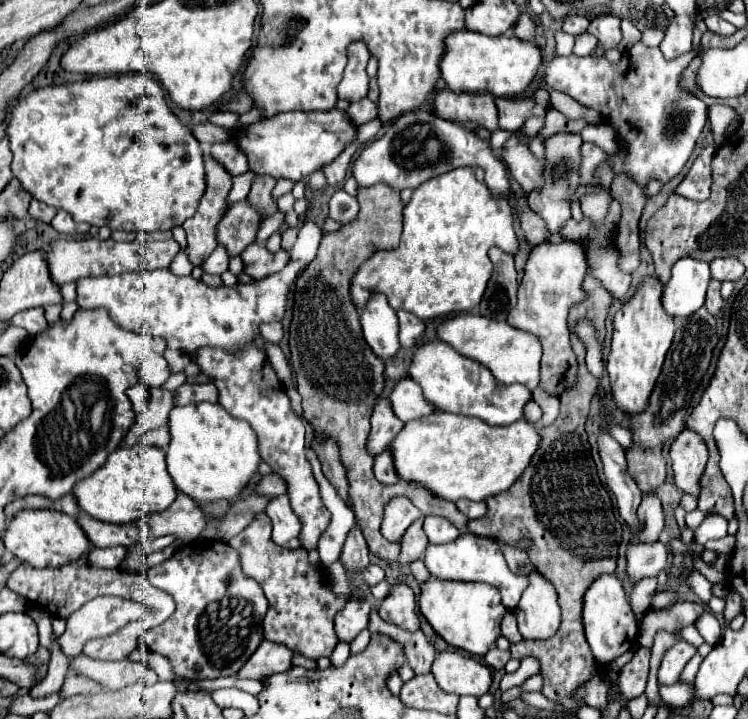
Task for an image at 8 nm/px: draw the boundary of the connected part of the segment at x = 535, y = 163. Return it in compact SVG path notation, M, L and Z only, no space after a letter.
M510 139L506 141L506 145L502 147L500 157L504 159L504 163L508 165L512 177L522 185L524 191L530 193L530 189L542 189L544 185L544 177L542 177L542 163L528 151L524 141L518 139Z

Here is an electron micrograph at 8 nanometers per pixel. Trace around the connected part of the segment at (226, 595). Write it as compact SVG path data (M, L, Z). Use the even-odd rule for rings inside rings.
M200 539L180 547L172 559L154 565L146 577L156 589L174 597L176 611L160 627L144 633L150 651L170 659L176 675L216 679L236 675L264 639L262 621L268 601L258 583L242 577L238 553L218 539Z

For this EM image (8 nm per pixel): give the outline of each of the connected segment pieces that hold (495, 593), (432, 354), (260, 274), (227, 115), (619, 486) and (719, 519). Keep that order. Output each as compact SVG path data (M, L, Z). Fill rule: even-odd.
M430 577L422 585L420 611L448 645L464 649L472 655L486 655L500 637L500 621L506 613L506 607L500 601L500 591L492 585L442 581Z
M424 341L416 345L408 377L414 379L424 393L424 399L438 411L478 417L488 425L512 425L522 419L522 407L532 393L522 385L502 385L492 373L474 359L458 355L444 341Z
M252 243L250 247L246 247L240 257L244 261L246 273L256 281L260 281L272 273L282 271L290 263L288 251L280 249L278 253L270 253L266 247L262 247L258 243Z
M218 111L213 114L209 121L215 125L232 128L237 126L239 115L229 111Z
M602 427L602 433L598 437L598 449L604 463L606 483L618 499L618 511L622 519L630 525L630 529L638 531L640 521L636 517L636 509L640 505L642 491L634 483L634 479L626 473L626 459L624 459L626 451L606 433L606 427Z
M712 515L712 517L706 517L704 523L696 529L694 541L698 545L704 545L710 539L722 539L726 535L728 535L728 521L722 515Z

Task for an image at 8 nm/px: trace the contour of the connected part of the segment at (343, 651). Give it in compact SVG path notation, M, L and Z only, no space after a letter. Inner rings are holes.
M340 641L338 645L336 645L336 649L334 649L334 653L332 653L332 665L342 665L346 659L348 659L348 655L350 655L350 645L346 645L344 641Z

